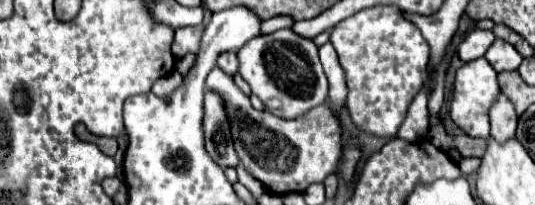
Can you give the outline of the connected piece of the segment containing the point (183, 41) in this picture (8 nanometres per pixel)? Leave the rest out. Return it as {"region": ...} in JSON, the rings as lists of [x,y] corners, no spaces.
{"region":[[[180,27],[180,29],[176,29],[174,43],[172,43],[172,53],[178,55],[178,59],[184,57],[186,53],[198,55],[200,35],[202,35],[202,27]]]}

